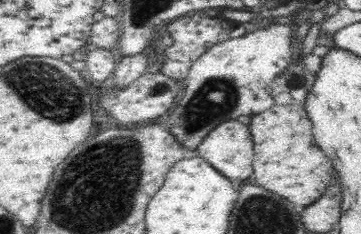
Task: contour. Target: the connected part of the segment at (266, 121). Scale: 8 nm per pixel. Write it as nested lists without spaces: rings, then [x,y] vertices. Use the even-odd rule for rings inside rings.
[[[273,107],[261,115],[255,115],[249,123],[255,141],[255,159],[253,159],[253,177],[255,185],[261,185],[295,205],[315,203],[323,193],[325,185],[331,181],[331,159],[315,145],[311,121],[307,117],[299,117],[289,107]],[[281,109],[281,111],[273,111]]]

